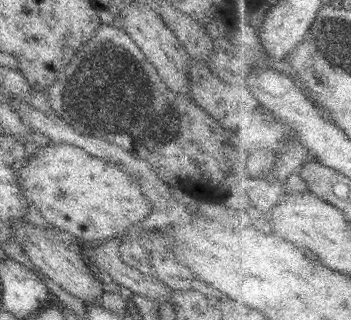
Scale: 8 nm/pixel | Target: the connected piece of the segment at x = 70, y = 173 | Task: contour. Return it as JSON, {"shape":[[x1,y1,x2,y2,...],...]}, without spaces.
{"shape":[[49,142,44,147,36,148,32,151,32,149,28,150,26,156,27,157,27,164,19,170,19,187,21,187,21,193,25,195,25,199,27,199,27,203,29,206,37,209,41,216,49,222,53,224,53,228,57,231,65,231,75,238,80,240,84,245,88,244,95,244,95,243,102,243,107,241,108,239,119,238,120,236,124,235,125,230,131,224,136,224,143,220,145,216,149,216,151,213,151,204,147,202,148,199,141,196,141,189,139,189,139,185,137,185,137,180,133,178,133,176,129,176,127,178,127,174,123,172,123,170,119,170,119,168,115,168,115,166,111,166,109,162,105,162,105,160,100,158,95,158,94,156,89,156,89,154,83,152,78,146,73,146,72,144,65,144,65,143,51,143]]}

